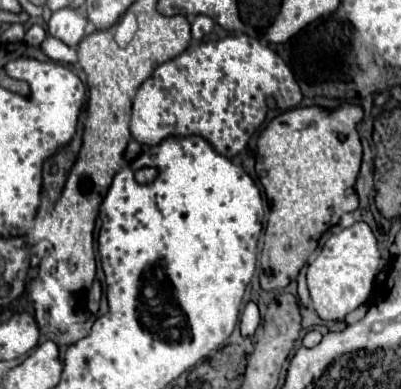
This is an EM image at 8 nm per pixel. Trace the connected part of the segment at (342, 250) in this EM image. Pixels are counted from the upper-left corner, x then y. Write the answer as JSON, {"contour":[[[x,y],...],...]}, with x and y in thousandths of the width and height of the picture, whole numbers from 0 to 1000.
{"contour":[[[900,568],[870,589],[830,599],[766,686],[766,733],[796,815],[805,825],[855,825],[865,805],[900,789],[930,748],[930,728],[945,702],[945,671],[950,656],[940,640],[940,614],[915,573]]]}

